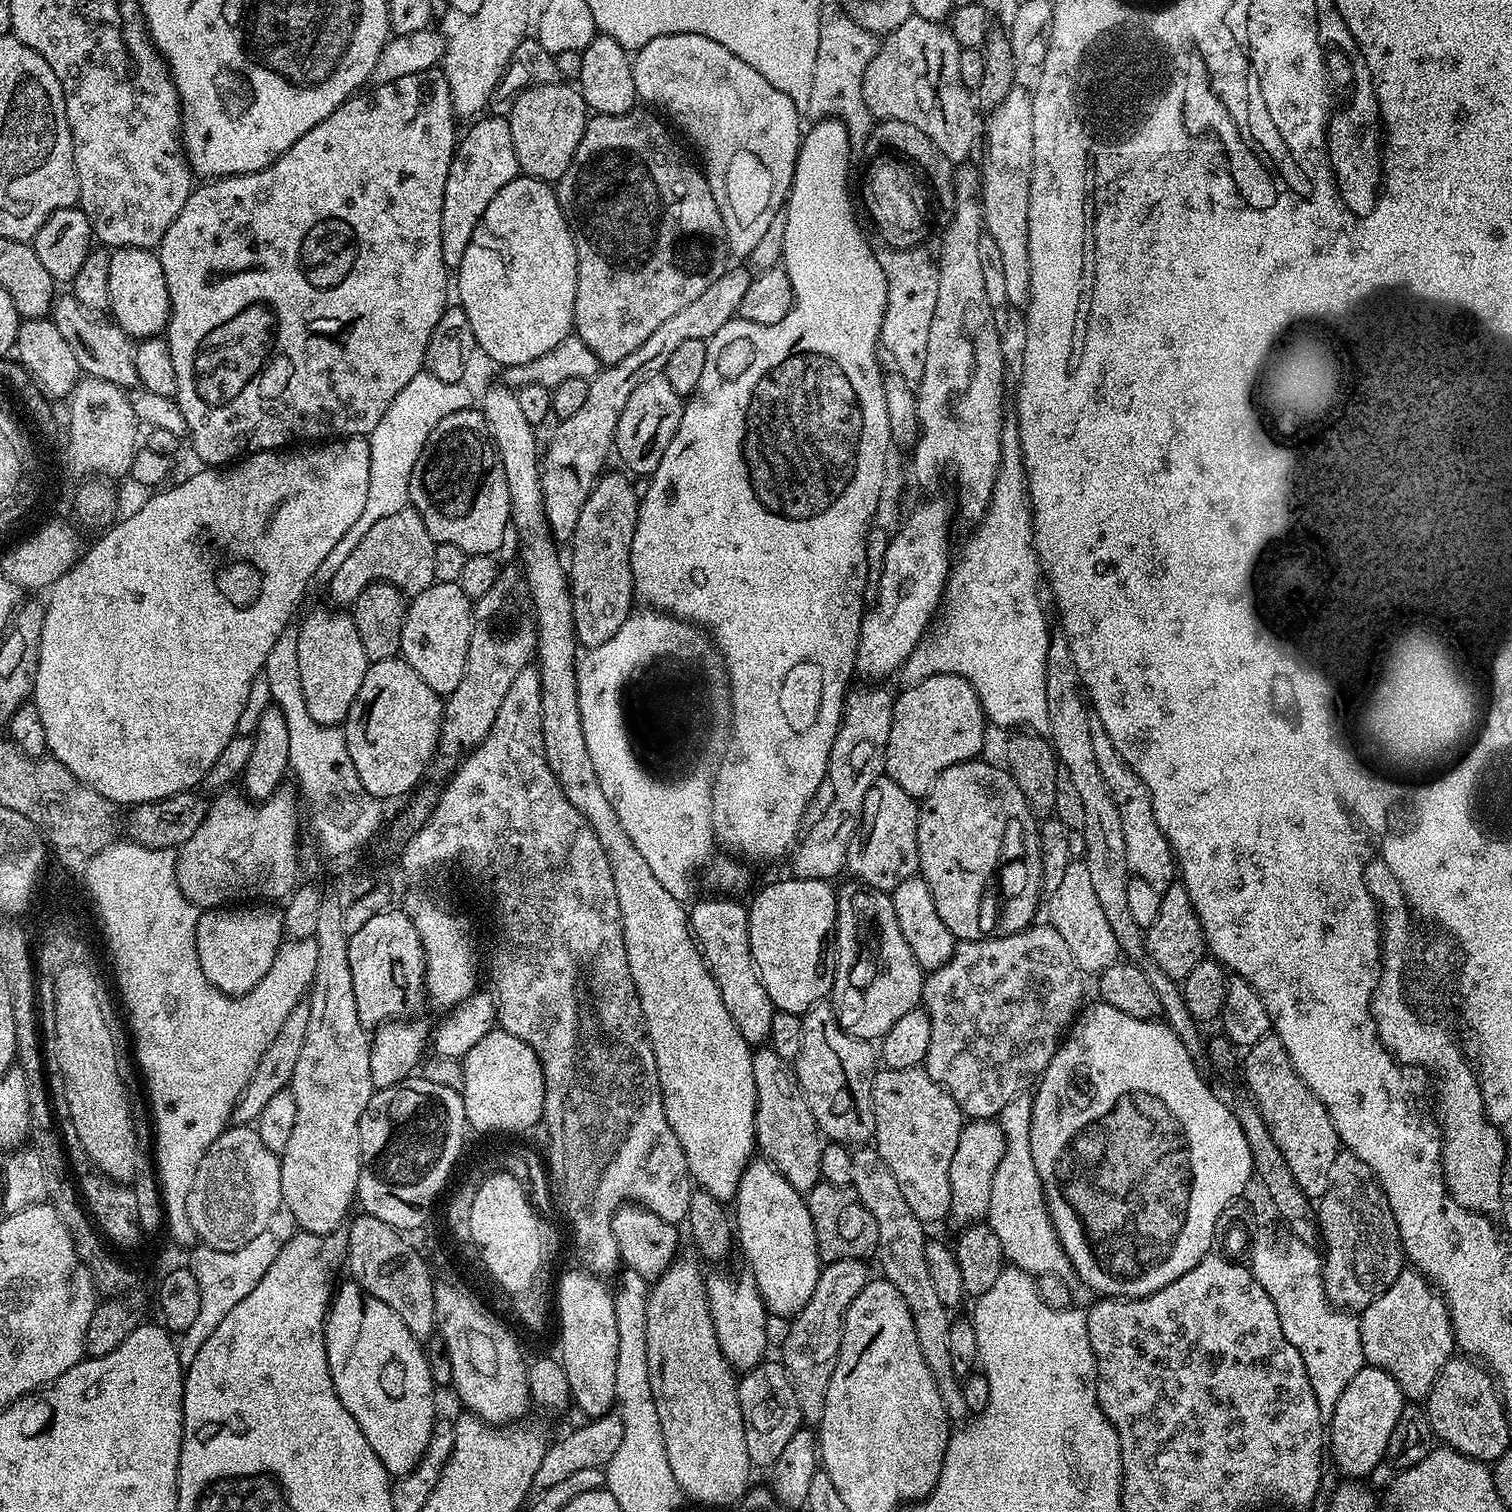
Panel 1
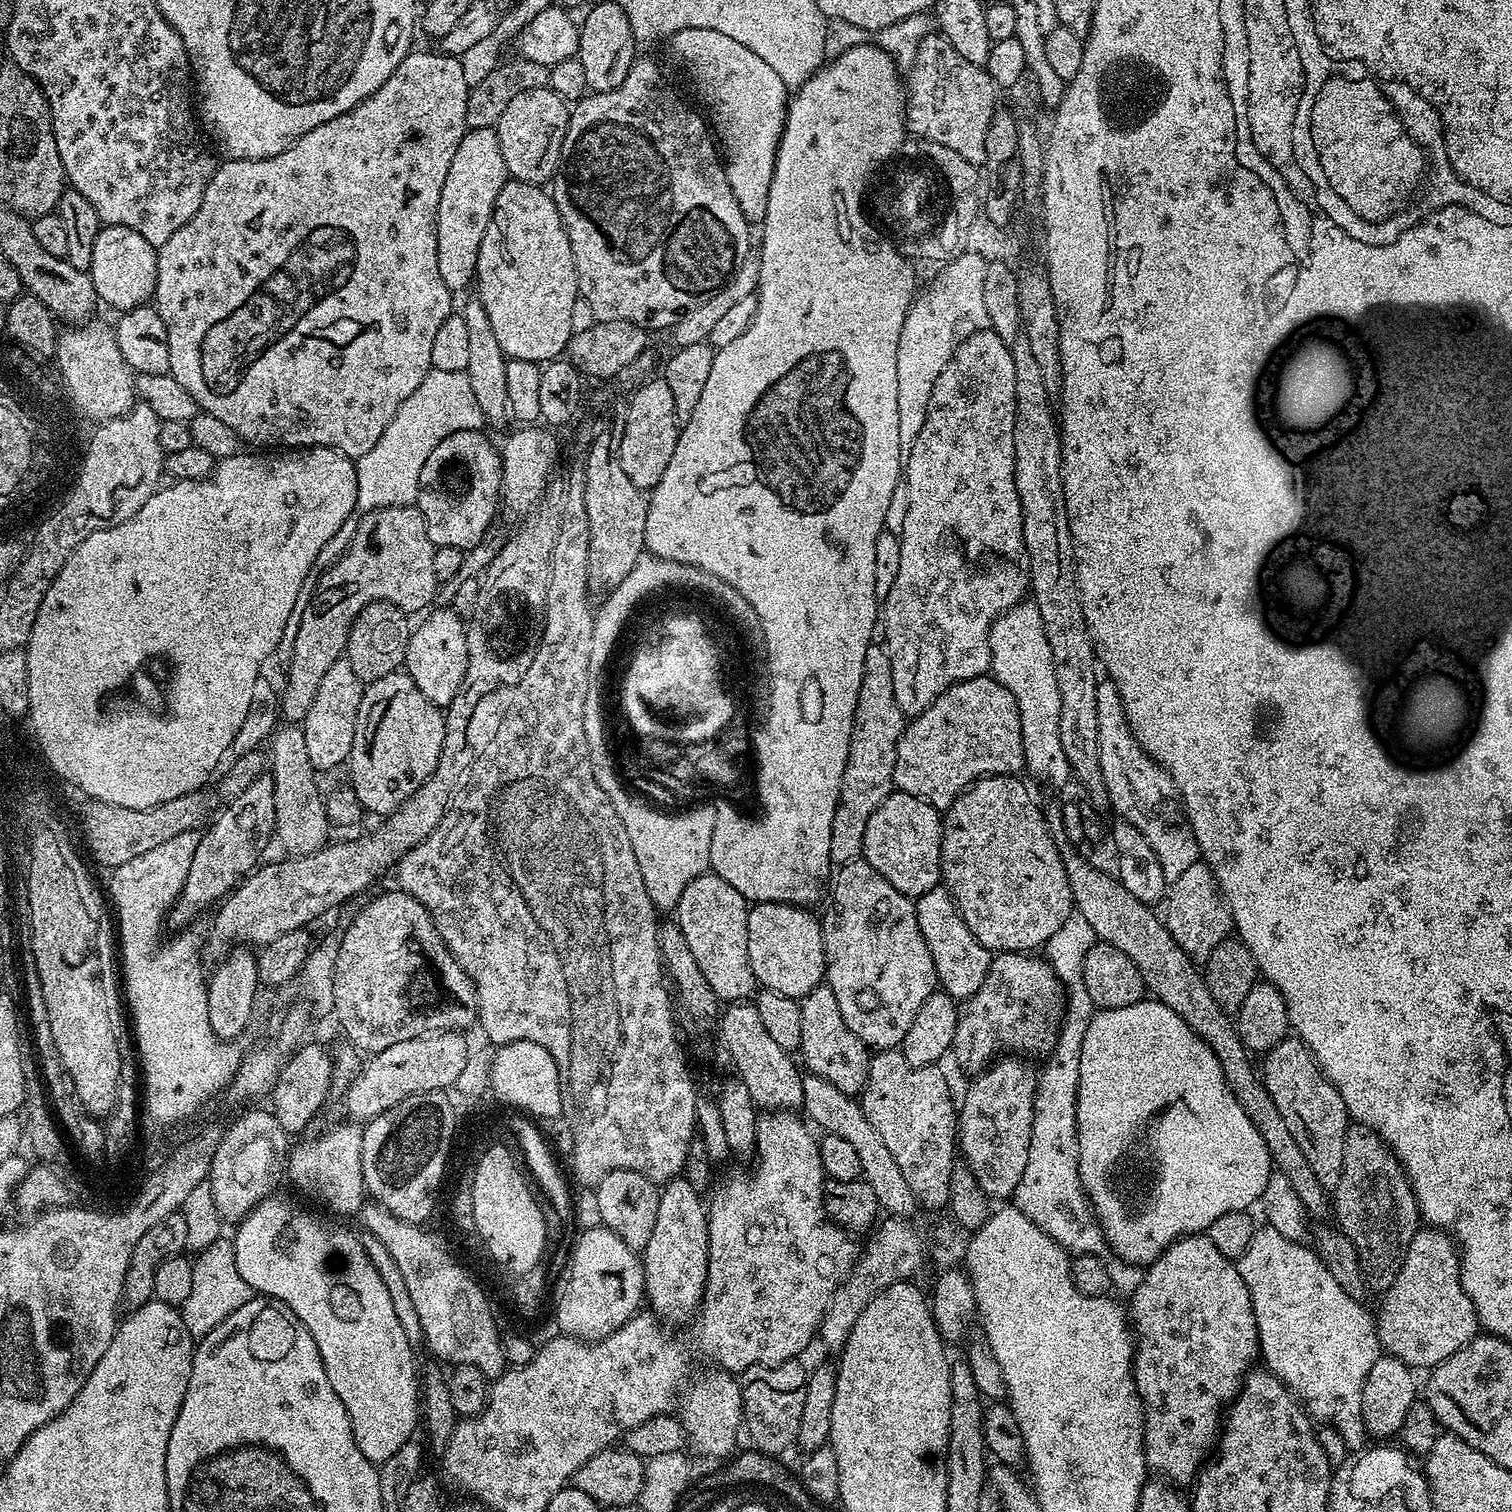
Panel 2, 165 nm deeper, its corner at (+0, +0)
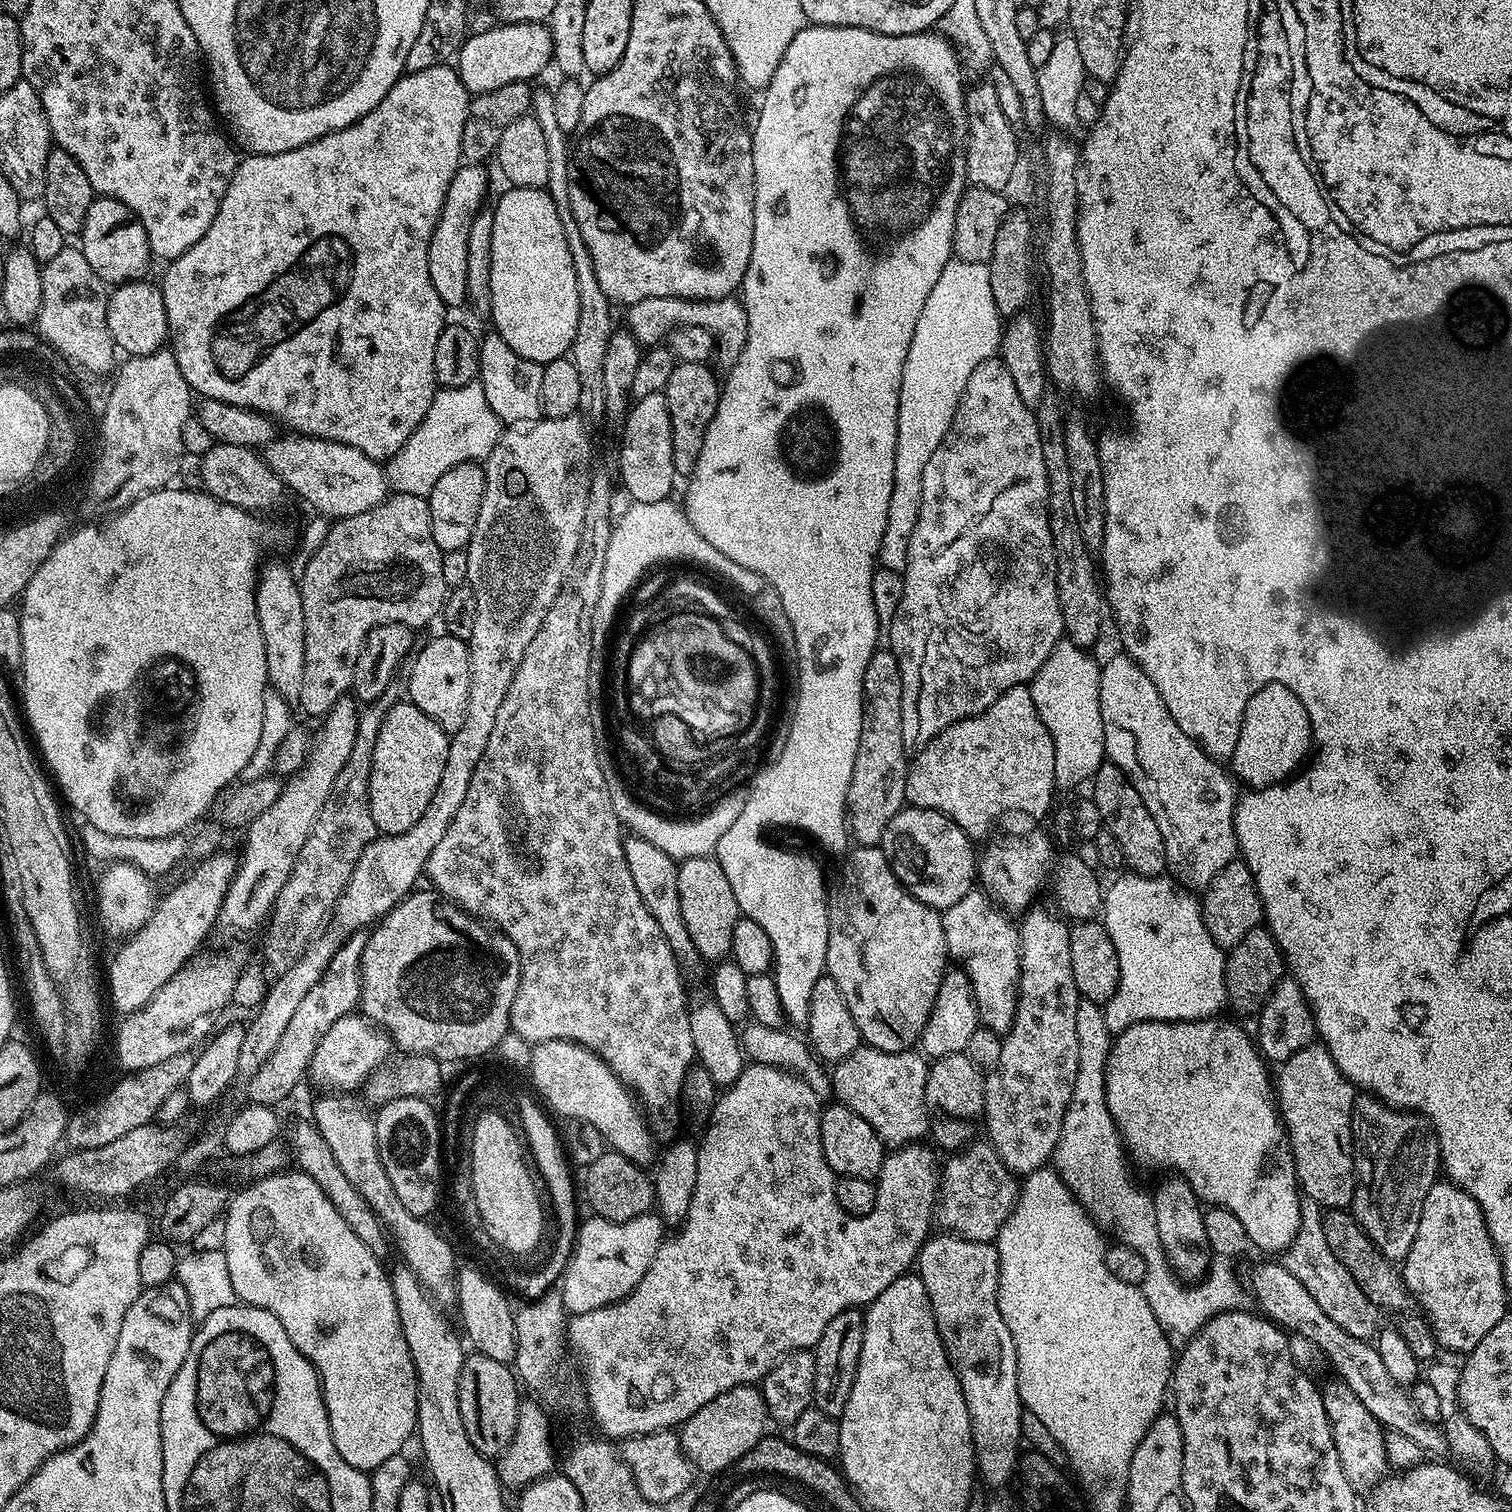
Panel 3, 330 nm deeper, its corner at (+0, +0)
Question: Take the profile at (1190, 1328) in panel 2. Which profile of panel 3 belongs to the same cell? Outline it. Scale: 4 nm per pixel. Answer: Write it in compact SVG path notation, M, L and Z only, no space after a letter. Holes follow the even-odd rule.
M1168 1174L1157 1186L1152 1196L1154 1218L1158 1222L1158 1236L1162 1242L1162 1250L1166 1254L1172 1271L1185 1282L1196 1282L1209 1271L1208 1242L1203 1225L1204 1212L1202 1201L1196 1195L1191 1184L1179 1174Z

